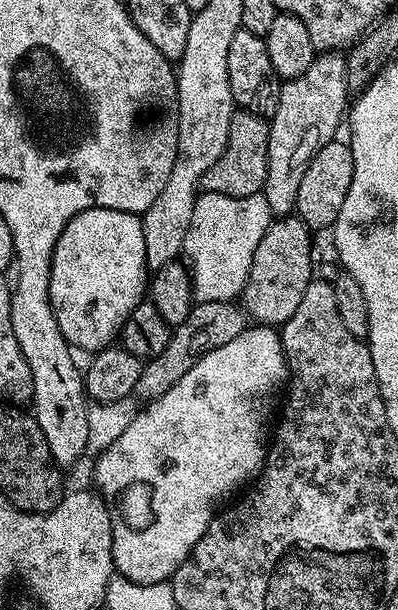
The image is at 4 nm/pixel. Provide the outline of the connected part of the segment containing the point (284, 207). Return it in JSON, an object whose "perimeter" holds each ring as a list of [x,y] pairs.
{"perimeter":[[[339,51],[317,54],[314,62],[306,66],[306,74],[298,74],[298,78],[281,83],[278,106],[270,117],[268,126],[268,173],[262,189],[273,217],[291,216],[295,213],[302,174],[306,174],[306,166],[310,166],[314,154],[318,154],[322,146],[337,139],[339,132],[336,131],[340,124],[342,128],[349,104],[346,59]]]}

